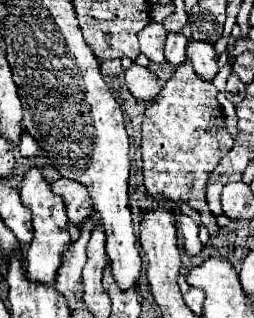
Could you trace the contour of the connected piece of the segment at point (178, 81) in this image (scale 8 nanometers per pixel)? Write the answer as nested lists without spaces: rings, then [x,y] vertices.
[[[186,60],[176,68],[172,78],[164,84],[160,94],[146,106],[142,122],[142,160],[144,160],[144,186],[156,200],[184,202],[196,208],[202,224],[210,236],[218,234],[216,216],[206,204],[206,180],[224,154],[230,152],[234,138],[224,126],[224,114],[216,102],[216,86],[204,82]]]

